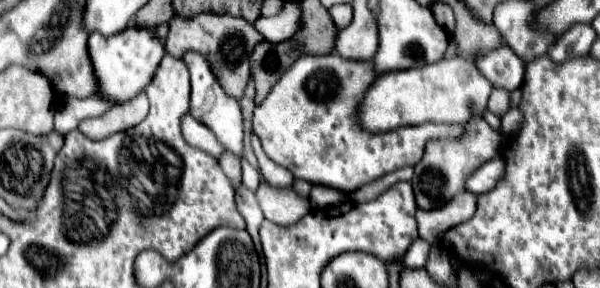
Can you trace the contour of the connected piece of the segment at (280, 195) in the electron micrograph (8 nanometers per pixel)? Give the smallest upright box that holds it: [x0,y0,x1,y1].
[256,183,312,225]

